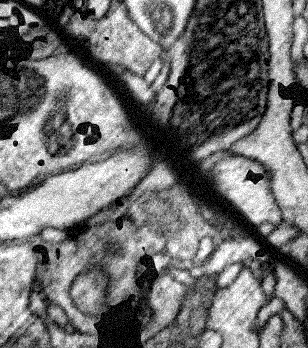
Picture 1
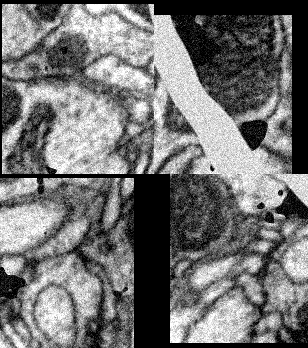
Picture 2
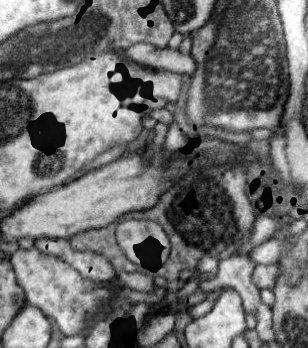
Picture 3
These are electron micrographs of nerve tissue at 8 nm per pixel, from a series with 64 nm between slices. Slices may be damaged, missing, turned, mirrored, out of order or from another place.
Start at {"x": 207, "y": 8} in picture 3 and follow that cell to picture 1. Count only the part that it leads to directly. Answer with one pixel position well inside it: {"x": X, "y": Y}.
{"x": 159, "y": 0}

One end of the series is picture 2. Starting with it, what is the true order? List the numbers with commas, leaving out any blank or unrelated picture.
2, 1, 3

